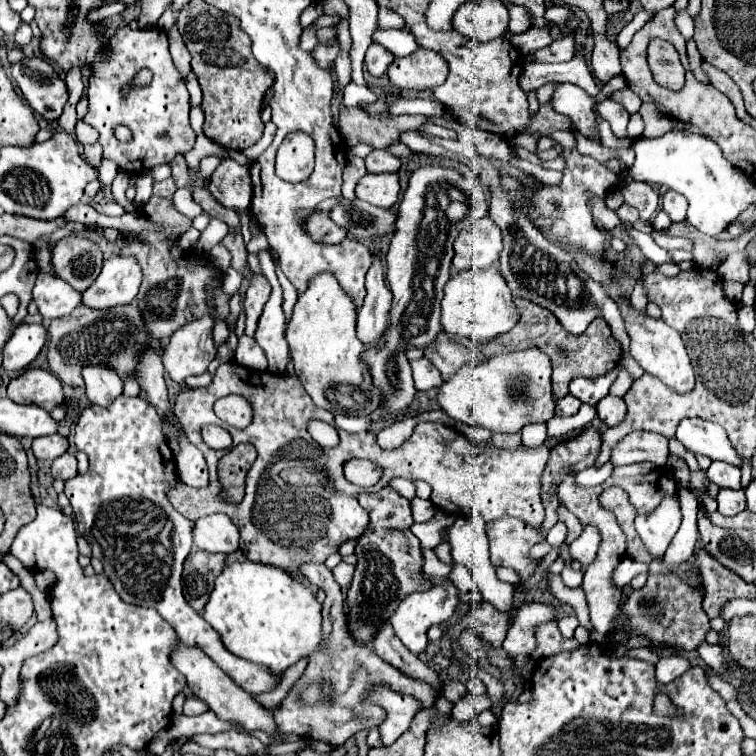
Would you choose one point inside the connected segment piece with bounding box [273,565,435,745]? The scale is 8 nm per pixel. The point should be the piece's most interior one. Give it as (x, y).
(353, 670)

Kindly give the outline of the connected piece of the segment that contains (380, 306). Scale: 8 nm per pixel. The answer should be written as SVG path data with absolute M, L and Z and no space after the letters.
M373 257L371 269L367 273L367 297L363 307L357 313L357 337L363 343L373 343L381 337L387 327L391 307L391 291L385 283L383 261L381 257Z

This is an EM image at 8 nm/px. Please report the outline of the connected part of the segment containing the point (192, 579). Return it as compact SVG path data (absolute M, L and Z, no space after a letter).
M195 549L187 557L185 569L183 569L183 593L187 603L197 613L201 613L205 603L209 601L209 595L213 591L213 581L223 571L225 559L227 555L223 553L213 555L199 549Z

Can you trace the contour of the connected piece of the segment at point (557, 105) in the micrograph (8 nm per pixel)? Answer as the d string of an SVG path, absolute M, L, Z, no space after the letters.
M563 83L553 95L553 109L561 115L571 117L575 131L595 143L601 143L595 119L595 99L589 97L581 87Z

